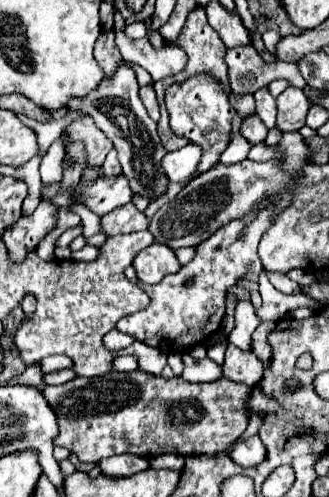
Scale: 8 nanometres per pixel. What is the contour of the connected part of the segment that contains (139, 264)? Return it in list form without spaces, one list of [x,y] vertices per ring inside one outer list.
[[[158,242],[138,252],[132,266],[144,284],[158,284],[164,276],[180,270],[180,262],[176,260],[176,254]]]

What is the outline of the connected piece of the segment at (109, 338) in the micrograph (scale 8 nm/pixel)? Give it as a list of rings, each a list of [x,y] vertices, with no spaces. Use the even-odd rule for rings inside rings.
[[[112,330],[112,332],[108,332],[108,334],[104,336],[104,346],[106,346],[106,350],[110,350],[110,352],[122,350],[122,348],[130,346],[132,342],[134,342],[132,336],[122,334],[122,332],[118,332],[118,330]]]

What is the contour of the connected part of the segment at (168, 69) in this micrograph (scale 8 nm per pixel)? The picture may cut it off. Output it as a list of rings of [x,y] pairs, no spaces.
[[[124,32],[116,34],[116,46],[124,60],[146,68],[154,82],[180,74],[186,68],[186,52],[178,46],[164,46],[162,50],[156,50],[148,42],[148,38],[130,40]]]

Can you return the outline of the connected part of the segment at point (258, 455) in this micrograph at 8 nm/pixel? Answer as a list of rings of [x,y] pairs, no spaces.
[[[252,436],[240,444],[234,446],[232,450],[232,460],[236,464],[240,464],[242,468],[254,468],[258,464],[262,464],[262,460],[266,460],[266,446],[262,444],[262,440],[258,436]]]

